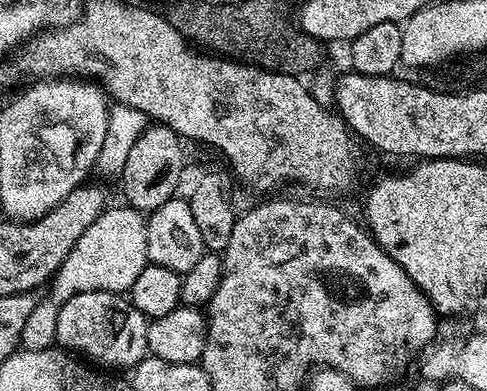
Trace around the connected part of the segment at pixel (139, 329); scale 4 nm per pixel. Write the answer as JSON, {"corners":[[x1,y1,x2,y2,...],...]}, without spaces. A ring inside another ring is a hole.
{"corners":[[115,292,75,294,59,310,56,343,105,370,131,370,148,353,149,320,124,295]]}

